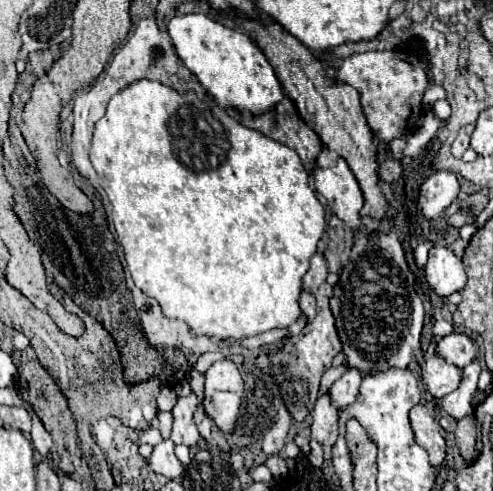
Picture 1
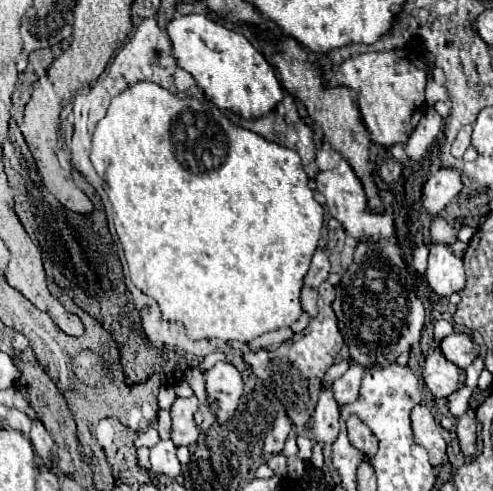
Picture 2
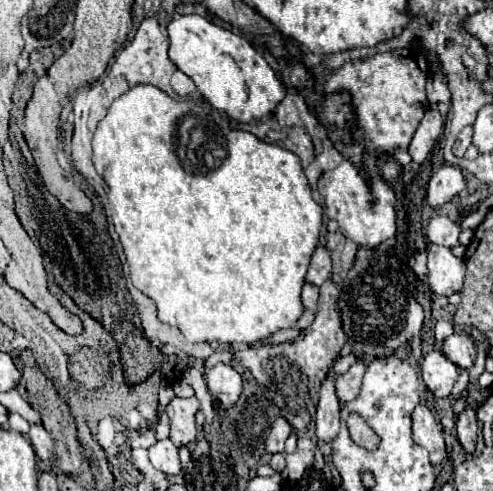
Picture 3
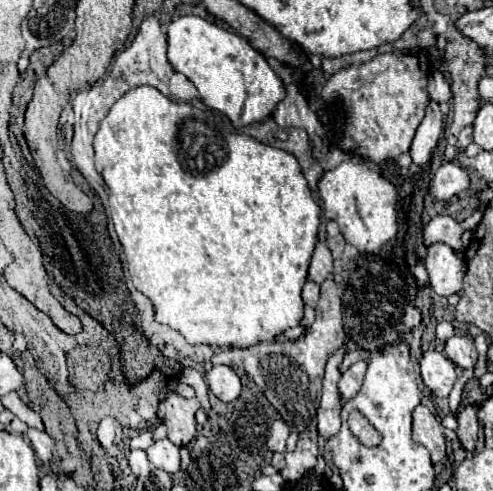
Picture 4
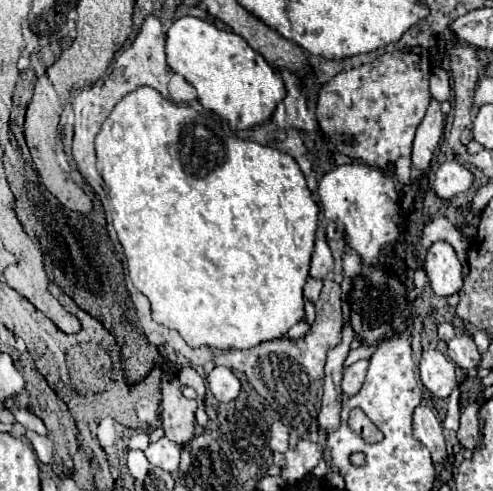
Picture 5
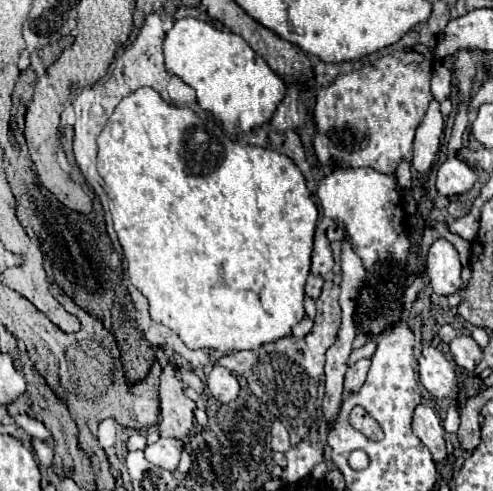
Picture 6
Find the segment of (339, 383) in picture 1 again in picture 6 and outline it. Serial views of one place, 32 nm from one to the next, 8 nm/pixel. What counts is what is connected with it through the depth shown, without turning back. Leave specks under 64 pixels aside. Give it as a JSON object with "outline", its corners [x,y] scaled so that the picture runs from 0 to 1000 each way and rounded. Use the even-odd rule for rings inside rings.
{"outline":[[[734,729],[734,733],[726,733],[722,741],[714,741],[714,745],[706,749],[706,758],[702,758],[698,790],[702,790],[706,798],[726,794],[726,790],[738,782],[738,774],[742,774],[746,749],[751,749],[751,729]]]}

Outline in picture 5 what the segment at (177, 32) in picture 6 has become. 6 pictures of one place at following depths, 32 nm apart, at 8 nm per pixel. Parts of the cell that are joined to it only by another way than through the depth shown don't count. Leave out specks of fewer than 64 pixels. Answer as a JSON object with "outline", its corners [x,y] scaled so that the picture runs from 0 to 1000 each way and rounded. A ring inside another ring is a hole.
{"outline":[[[394,33],[361,37],[345,53],[337,69],[337,122],[349,147],[373,155],[402,183],[406,212],[458,244],[475,269],[544,248],[564,208],[580,196],[572,159],[491,73],[442,61],[434,49]]]}

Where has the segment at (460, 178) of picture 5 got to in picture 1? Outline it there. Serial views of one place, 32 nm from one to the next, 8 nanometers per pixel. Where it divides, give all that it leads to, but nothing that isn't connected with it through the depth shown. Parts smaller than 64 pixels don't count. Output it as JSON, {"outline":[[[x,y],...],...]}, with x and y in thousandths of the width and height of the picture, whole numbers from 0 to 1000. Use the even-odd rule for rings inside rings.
{"outline":[[[884,346],[852,379],[848,420],[856,424],[868,448],[892,444],[897,432],[925,407],[933,391],[933,371],[921,350]]]}

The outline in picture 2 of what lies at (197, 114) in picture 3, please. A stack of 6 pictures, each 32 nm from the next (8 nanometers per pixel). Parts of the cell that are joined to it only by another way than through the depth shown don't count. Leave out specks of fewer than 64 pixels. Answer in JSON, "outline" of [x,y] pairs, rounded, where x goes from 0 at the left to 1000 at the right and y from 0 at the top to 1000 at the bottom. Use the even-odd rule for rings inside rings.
{"outline":[[[280,167],[256,179],[247,191],[239,191],[227,204],[215,236],[199,248],[191,265],[183,326],[209,367],[209,383],[219,397],[219,415],[209,413],[209,420],[223,424],[229,434],[231,460],[243,481],[243,497],[252,505],[272,582],[320,615],[333,652],[373,660],[373,672],[381,676],[385,692],[446,692],[503,701],[540,676],[588,668],[609,648],[609,591],[617,582],[617,562],[625,554],[629,525],[645,505],[649,468],[657,460],[657,424],[637,407],[637,395],[625,379],[625,358],[609,334],[609,318],[596,305],[584,305],[576,297],[535,285],[531,277],[507,265],[475,257],[454,236],[454,228],[434,220],[434,212],[426,212],[422,204],[414,204],[410,220],[410,208],[398,200],[361,200],[341,183],[325,179],[320,171]]]}

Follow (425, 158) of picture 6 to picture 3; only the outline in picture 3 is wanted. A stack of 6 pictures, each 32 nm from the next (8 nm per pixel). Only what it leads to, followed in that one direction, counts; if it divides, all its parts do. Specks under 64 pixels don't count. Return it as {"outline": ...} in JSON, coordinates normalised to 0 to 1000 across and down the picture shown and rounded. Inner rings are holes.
{"outline":[[[872,212],[864,220],[864,232],[860,232],[860,240],[856,240],[856,248],[852,248],[836,289],[832,289],[832,297],[828,297],[828,314],[836,318],[836,326],[844,334],[856,334],[856,330],[868,326],[872,305],[884,293],[897,261],[901,261],[901,240],[888,228],[888,216]]]}

